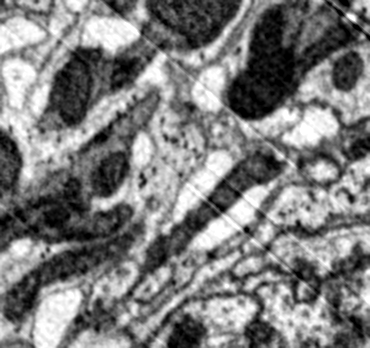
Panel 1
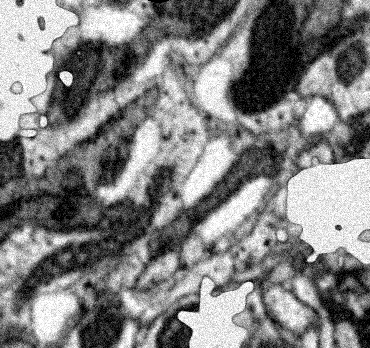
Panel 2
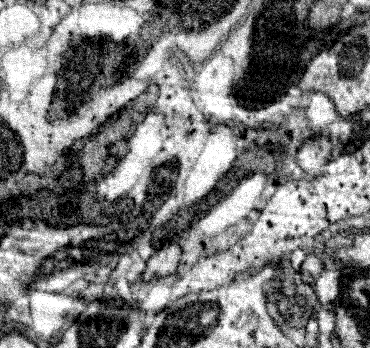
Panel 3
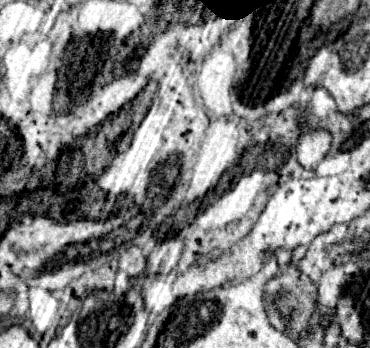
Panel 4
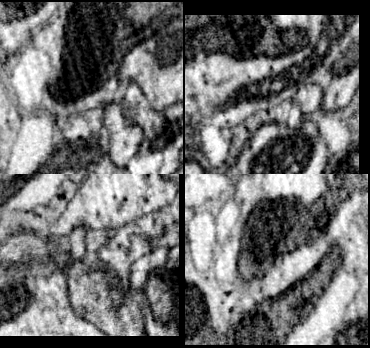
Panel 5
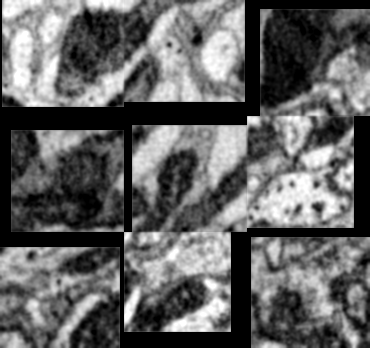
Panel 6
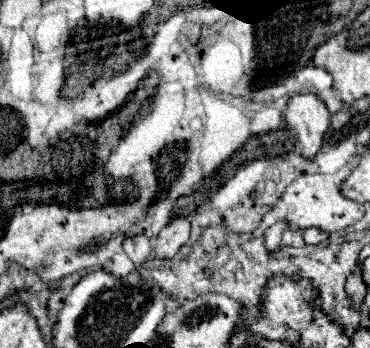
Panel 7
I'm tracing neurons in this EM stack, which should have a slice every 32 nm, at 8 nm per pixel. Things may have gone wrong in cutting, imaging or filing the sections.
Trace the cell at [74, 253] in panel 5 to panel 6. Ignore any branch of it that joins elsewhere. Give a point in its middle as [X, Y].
[274, 250]

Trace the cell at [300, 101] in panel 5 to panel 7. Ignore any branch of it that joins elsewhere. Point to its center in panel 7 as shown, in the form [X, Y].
[139, 250]

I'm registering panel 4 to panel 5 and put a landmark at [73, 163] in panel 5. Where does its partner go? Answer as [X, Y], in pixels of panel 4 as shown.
[261, 162]

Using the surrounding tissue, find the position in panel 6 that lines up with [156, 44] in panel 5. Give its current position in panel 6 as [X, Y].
[357, 52]

